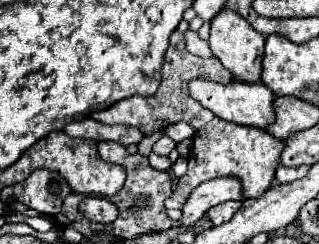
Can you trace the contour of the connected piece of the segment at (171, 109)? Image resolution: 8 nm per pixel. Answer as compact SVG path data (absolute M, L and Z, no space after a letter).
M174 30L170 36L170 46L166 50L164 56L164 66L162 66L162 82L160 88L154 96L144 98L144 96L132 96L126 98L122 102L112 104L106 110L94 112L92 118L102 122L102 124L128 124L128 126L136 126L142 134L152 134L158 130L164 130L166 126L174 124L174 122L188 122L192 128L202 130L212 118L214 114L208 108L202 108L200 104L196 104L196 100L190 96L188 92L188 82L194 80L194 76L206 76L208 80L214 82L224 82L230 84L234 82L234 76L230 76L230 72L226 72L226 68L222 68L222 62L212 56L212 58L198 58L194 54L190 54L184 46L184 36Z

